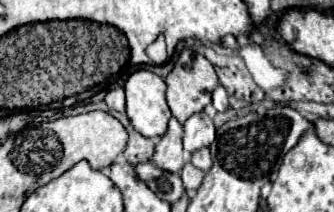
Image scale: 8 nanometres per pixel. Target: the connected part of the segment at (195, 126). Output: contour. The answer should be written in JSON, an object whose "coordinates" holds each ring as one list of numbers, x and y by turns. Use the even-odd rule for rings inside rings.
{"coordinates":[[202,111,194,113,184,123,184,151,194,153,202,147,208,147,216,139,214,121]]}

